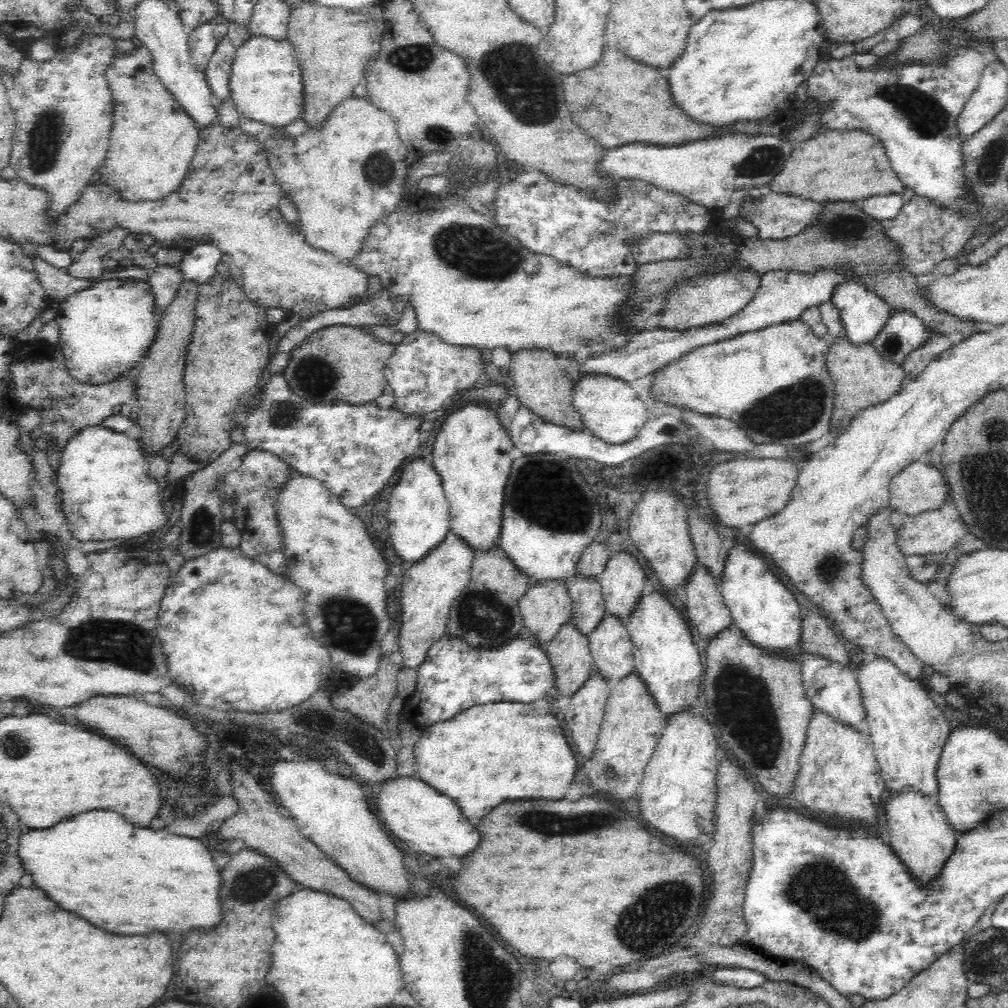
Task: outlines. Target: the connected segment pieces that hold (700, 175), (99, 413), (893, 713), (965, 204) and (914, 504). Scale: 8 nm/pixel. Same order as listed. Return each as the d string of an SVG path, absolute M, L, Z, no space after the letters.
M728 134L720 138L696 139L681 145L625 144L604 150L600 168L617 179L633 179L663 188L707 209L726 210L736 190L766 189L791 155L791 141L760 134Z
M40 340L20 345L9 360L12 397L21 409L34 410L40 416L40 424L34 435L40 444L39 451L46 456L61 452L63 445L78 429L102 424L109 416L118 414L119 407L134 394L134 379L138 369L126 369L106 383L84 384L70 376L60 348Z
M875 658L864 662L855 671L858 684L862 689L862 699L866 707L867 733L876 755L886 788L892 794L898 792L922 792L922 796L936 800L938 797L938 762L942 756L944 744L948 742L952 729L943 714L943 705L930 697L920 681L908 680L889 660Z
M946 44L935 54L933 59L924 61L916 59L900 62L898 59L894 59L893 61L886 62L885 56L876 56L870 52L865 54L854 54L853 52L851 55L842 58L842 60L830 58L828 62L820 62L812 71L812 76L809 76L810 84L807 86L807 98L810 98L810 100L816 104L816 108L818 108L818 118L820 118L820 124L822 124L822 126L826 126L826 128L830 128L830 130L840 130L840 132L846 132L846 130L862 130L862 132L866 132L866 134L876 136L876 140L878 140L878 142L884 146L884 150L886 150L886 158L890 161L891 171L895 177L898 178L905 187L911 188L916 195L925 199L932 199L936 201L936 203L940 203L946 207L952 207L956 209L956 211L966 209L966 212L968 212L973 211L975 204L969 202L971 196L965 194L965 188L963 187L963 178L961 177L961 140L955 134L955 122L964 104L966 104L970 95L972 95L979 86L985 66L986 60L984 60L984 56L982 56L981 52L962 45Z
M914 462L900 471L889 482L890 508L908 517L918 516L922 512L940 511L944 501L949 499L949 487L943 479L940 468L932 464Z

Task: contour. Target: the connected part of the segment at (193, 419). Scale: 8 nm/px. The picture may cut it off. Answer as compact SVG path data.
M216 272L197 287L193 306L193 329L185 352L185 419L179 429L177 441L185 458L197 464L210 464L232 446L230 436L234 429L234 423L231 422L234 409L242 394L253 390L262 378L262 372L270 360L270 340L275 325L266 319L270 310L251 301L234 282L230 273L222 275Z

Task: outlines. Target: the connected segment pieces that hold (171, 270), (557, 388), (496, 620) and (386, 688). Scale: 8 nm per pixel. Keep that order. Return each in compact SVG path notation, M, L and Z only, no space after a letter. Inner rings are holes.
M178 264L160 265L150 274L147 283L153 296L154 318L161 320L166 310L166 306L174 300L178 294L178 288L182 284L183 278L177 269Z
M525 348L513 352L510 366L506 369L510 390L517 396L522 406L531 410L536 416L556 426L582 430L580 413L573 405L573 381L558 368L556 354L545 348Z
M500 547L476 554L473 559L467 587L450 607L446 634L451 640L461 640L470 648L494 650L520 636L523 618L519 611L519 600L530 587L531 581L515 568Z
M381 654L374 674L356 680L352 686L336 693L332 702L342 710L360 716L363 722L385 731L390 702L396 694L396 675L400 669L390 655Z

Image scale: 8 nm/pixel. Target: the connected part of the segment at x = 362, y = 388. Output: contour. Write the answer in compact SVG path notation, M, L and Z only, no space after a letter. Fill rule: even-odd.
M332 325L310 333L289 352L290 360L281 375L294 395L303 401L340 401L361 405L375 401L388 386L383 375L384 362L394 345L386 343L361 327Z

